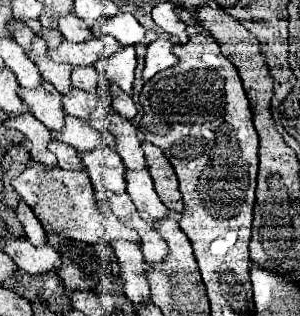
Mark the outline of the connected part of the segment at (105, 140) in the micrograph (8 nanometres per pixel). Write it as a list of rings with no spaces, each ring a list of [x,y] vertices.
[[[66,117],[66,127],[64,127],[64,133],[54,133],[54,137],[58,141],[64,141],[68,145],[72,145],[78,153],[86,153],[86,151],[92,151],[100,145],[106,145],[108,149],[114,149],[116,141],[114,141],[114,135],[110,133],[100,133],[96,131],[88,121],[82,121],[82,119],[76,119],[76,117]]]

